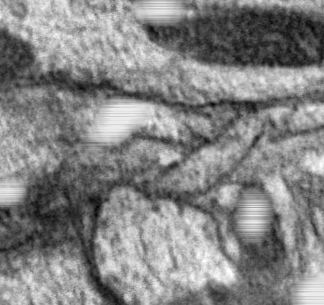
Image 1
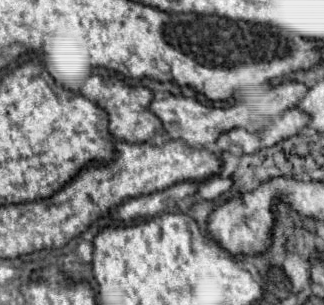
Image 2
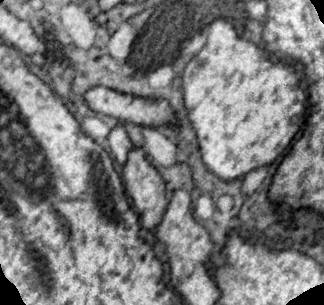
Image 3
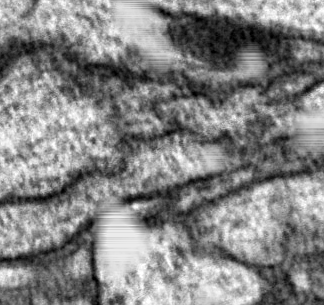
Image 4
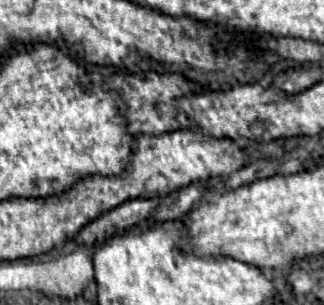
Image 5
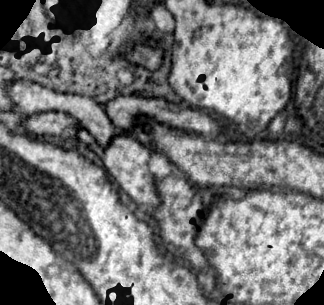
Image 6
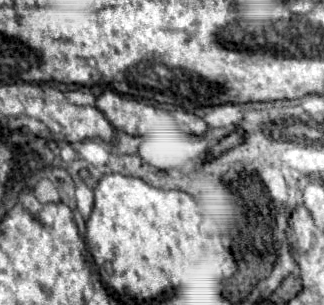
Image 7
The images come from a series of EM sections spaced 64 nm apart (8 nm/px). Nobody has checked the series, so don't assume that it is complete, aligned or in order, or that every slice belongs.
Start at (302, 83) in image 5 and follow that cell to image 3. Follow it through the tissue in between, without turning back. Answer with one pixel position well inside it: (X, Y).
(154, 111)

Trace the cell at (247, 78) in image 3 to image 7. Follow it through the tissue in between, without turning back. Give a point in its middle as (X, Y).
(145, 241)

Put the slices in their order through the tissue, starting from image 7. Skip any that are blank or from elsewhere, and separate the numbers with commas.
7, 3, 1, 6, 2, 4, 5

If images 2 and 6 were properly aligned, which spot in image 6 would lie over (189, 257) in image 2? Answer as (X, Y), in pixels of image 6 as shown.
(203, 52)

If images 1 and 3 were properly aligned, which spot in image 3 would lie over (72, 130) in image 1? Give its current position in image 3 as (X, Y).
(198, 238)

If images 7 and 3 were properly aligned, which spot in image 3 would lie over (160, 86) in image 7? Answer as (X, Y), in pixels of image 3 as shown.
(110, 194)

